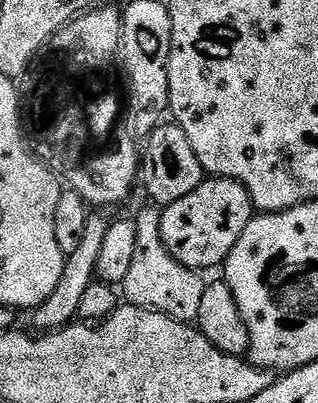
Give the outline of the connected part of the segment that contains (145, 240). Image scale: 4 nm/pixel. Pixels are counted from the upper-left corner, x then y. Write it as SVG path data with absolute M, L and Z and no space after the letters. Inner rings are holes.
M149 207L136 216L138 226L136 255L132 258L128 278L124 278L124 282L120 286L124 293L125 303L134 304L137 308L144 310L168 314L177 320L197 321L200 314L200 298L204 298L207 281L201 280L198 277L201 275L195 269L176 262L176 258L172 258L172 254L168 254L160 234L162 213L157 207ZM124 291L126 291L126 296Z

